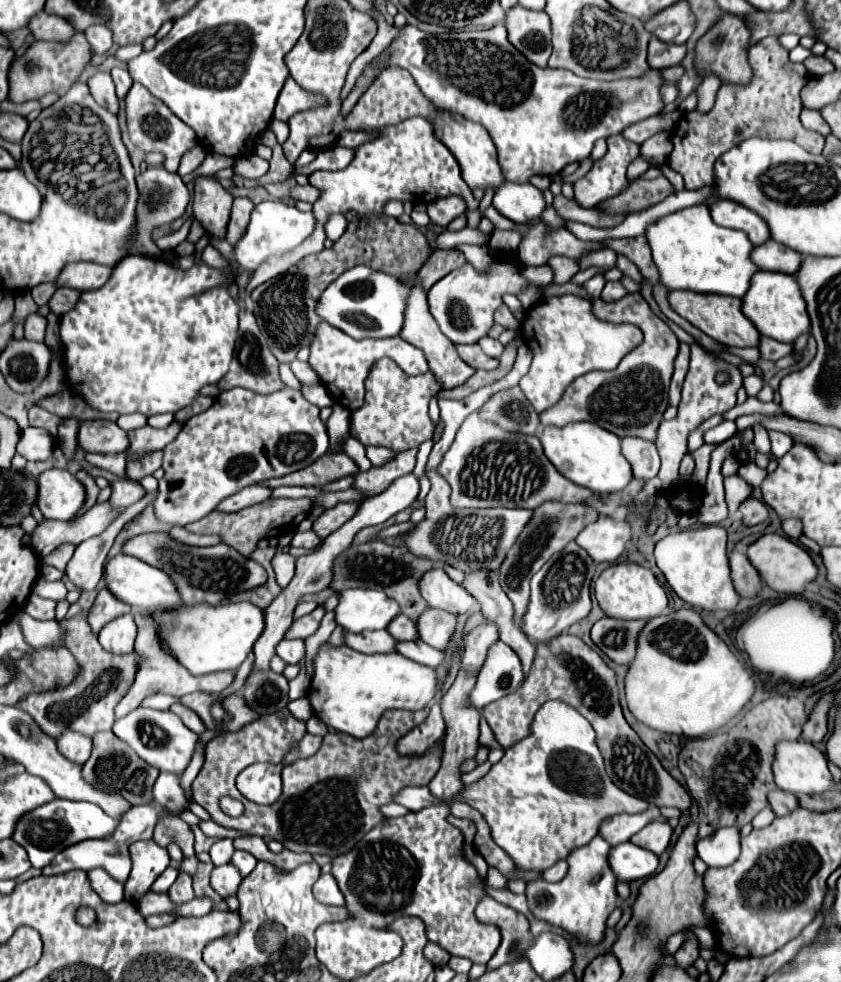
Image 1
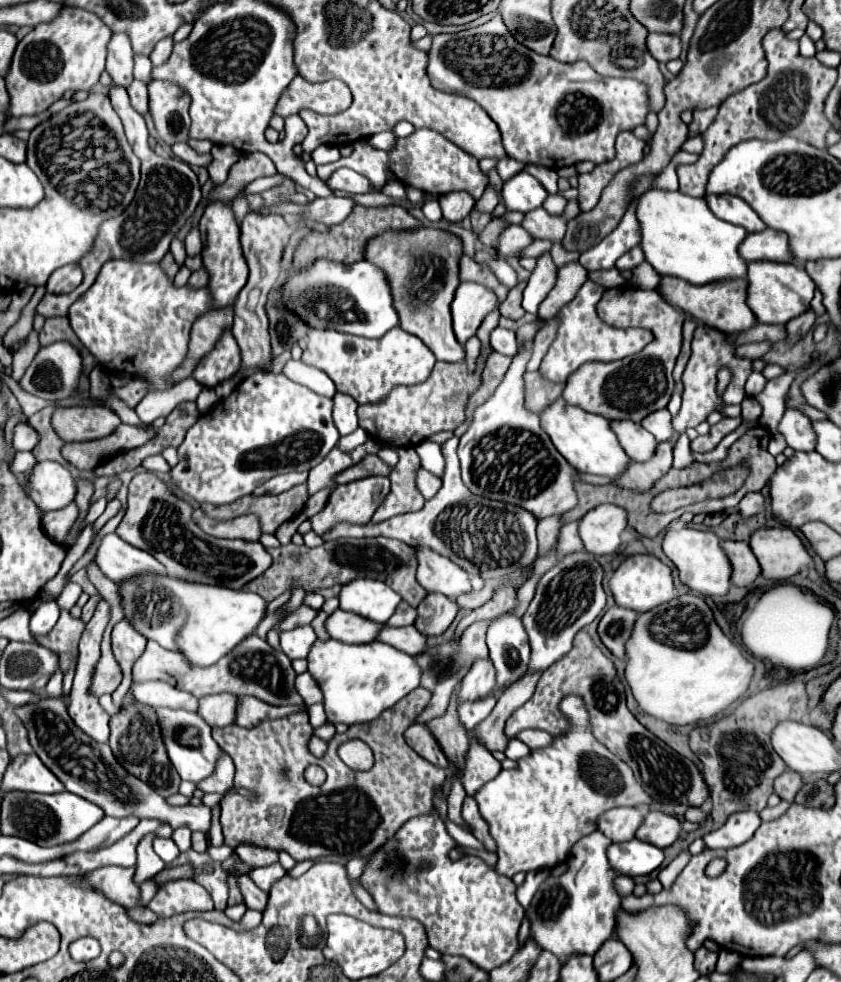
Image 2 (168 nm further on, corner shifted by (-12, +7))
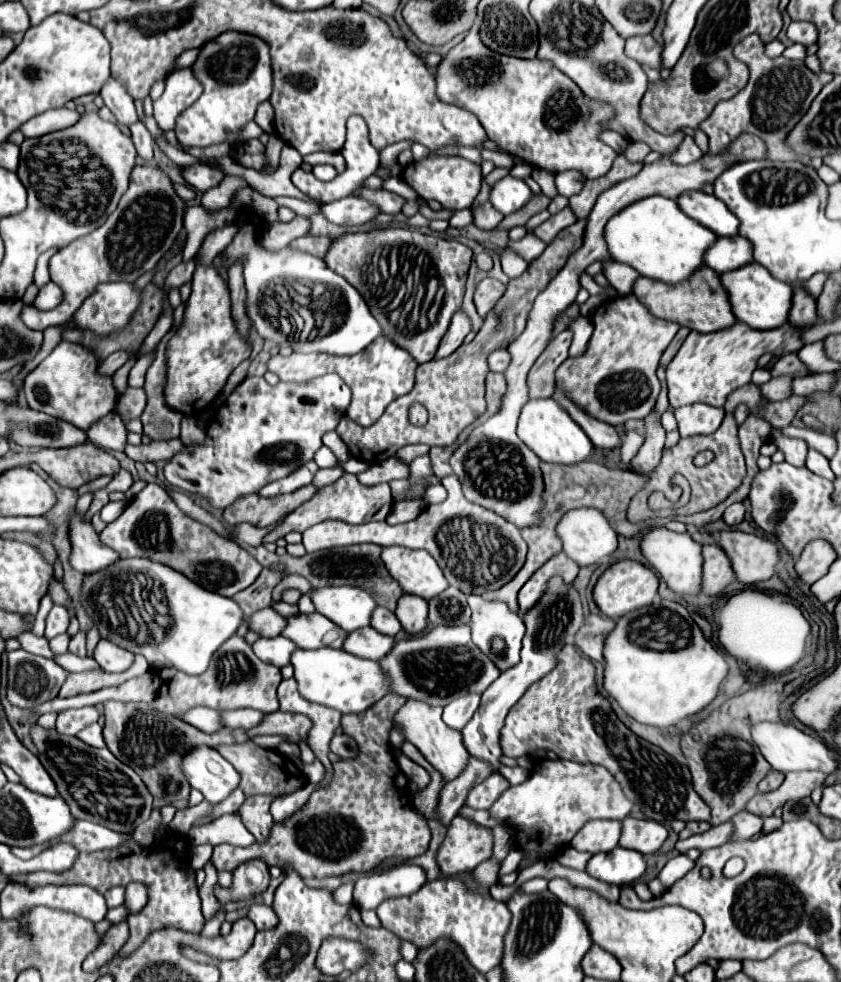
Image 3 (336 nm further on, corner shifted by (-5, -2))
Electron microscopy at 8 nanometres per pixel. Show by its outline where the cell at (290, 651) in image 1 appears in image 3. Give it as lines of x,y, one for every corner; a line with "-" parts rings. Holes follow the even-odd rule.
277,636
277,638
259,638
255,644
253,644
253,652
269,662
269,664
275,664
279,668
287,666
289,664
289,658
291,654
297,650
297,646
293,644
293,640
285,638
285,636

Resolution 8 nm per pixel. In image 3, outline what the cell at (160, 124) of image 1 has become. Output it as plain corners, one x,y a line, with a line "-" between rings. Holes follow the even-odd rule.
191,68
175,70
167,76
167,86
161,98
153,102
153,116
163,130
173,130
177,116
201,96
201,84
193,78

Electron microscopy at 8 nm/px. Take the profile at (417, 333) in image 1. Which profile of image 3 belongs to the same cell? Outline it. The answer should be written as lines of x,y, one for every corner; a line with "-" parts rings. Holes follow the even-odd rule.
379,228
371,232
345,234
333,240
331,250
325,256
325,262
333,272
345,276
347,282
363,294
371,308
371,314
381,324
383,334
407,352
411,352
413,358
419,364
423,364
435,358
435,352
439,348
443,334
447,332
451,316
461,308
471,256
473,252
457,240
445,240
409,228

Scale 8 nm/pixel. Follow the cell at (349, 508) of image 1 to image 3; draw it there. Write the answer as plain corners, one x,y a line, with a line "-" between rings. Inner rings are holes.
345,474
341,476
337,482
319,488
317,494
303,502
297,510
293,510
285,522
281,526
277,526
273,532
269,532
263,542
277,542
279,538
283,538
289,532
305,532
307,528
325,522
325,520
341,520
341,522
349,522
349,524
365,524
365,522
373,522
373,520
385,520
393,507
393,498
389,484
377,484
377,486
363,486
359,484
359,480
353,474

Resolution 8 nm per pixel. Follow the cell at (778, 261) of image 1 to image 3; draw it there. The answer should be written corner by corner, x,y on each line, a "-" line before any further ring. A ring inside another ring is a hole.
743,236
719,238
717,244
711,246
705,254
705,264
719,274
737,270
751,262
753,262
753,244

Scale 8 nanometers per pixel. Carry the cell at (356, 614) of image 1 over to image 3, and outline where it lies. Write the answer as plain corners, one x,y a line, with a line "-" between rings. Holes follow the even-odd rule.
327,586
313,592
313,604
319,614
333,620
345,632
355,632
371,624
377,602
369,592
355,586

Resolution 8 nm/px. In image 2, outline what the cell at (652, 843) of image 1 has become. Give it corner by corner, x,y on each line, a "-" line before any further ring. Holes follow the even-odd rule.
650,811
644,815
644,821
636,831
636,839
648,841
648,843
664,849
678,839
680,829
682,829
682,823
678,817
672,817
672,815
660,813
660,811

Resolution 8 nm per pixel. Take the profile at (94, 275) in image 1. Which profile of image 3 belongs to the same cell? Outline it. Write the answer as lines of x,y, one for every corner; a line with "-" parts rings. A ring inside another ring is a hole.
49,282
49,284
45,284
45,286
39,290
33,306
39,308
39,310
53,310
53,308
57,308
61,302
63,302
63,292
61,292
61,288
59,288
57,284

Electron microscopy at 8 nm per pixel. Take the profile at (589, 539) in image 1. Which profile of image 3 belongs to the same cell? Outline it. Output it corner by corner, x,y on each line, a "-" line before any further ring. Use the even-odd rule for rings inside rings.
577,508
567,512
557,524
565,554
579,566
591,566
617,548
617,534
597,508

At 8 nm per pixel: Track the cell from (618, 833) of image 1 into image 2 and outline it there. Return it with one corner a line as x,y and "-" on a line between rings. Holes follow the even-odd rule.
618,807
618,809
608,809
604,815
600,815
598,827
614,843
624,843
634,839
634,833
640,827
642,819
644,815
636,807

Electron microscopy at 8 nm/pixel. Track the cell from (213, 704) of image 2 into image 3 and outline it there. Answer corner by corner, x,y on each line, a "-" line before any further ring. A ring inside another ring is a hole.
239,708
239,710
223,710
219,712
221,722
225,728
253,728
265,714
251,708

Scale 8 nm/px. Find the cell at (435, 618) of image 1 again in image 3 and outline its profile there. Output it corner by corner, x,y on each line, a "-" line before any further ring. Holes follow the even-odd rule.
403,594
399,598
399,602
397,602
395,614
397,614
403,630
409,636
417,636
417,634
423,634
427,630
427,624
429,624
429,604
421,596

